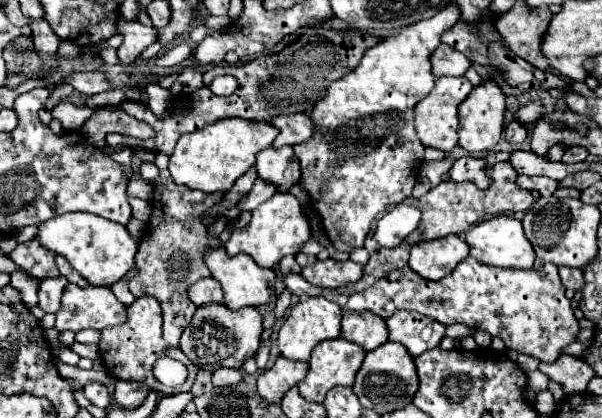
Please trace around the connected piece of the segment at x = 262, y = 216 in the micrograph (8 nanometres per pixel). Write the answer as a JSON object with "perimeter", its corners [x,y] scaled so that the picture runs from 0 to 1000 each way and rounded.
{"perimeter":[[[457,462],[450,476],[434,486],[417,510],[417,529],[414,529],[414,538],[407,548],[390,553],[380,567],[380,577],[374,581],[374,600],[384,615],[397,610],[397,605],[410,605],[434,639],[460,639],[460,629],[473,610],[497,605],[500,591],[513,577],[513,567],[517,567],[513,529],[510,529],[510,519],[500,505],[497,481],[483,462]]]}

